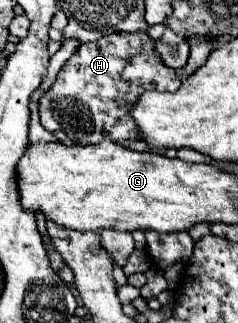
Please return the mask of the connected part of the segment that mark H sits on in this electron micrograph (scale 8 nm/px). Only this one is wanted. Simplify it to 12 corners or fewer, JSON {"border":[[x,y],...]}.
{"border":[[146,32],[82,44],[38,102],[66,146],[142,140],[146,90],[176,92]]}

